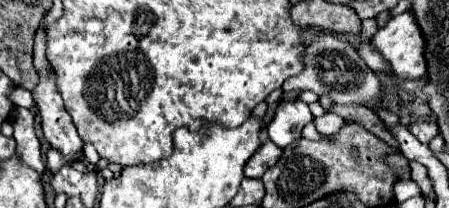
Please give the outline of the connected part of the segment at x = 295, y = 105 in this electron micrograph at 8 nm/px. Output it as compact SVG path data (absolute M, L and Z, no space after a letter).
M300 100L282 102L276 110L274 120L268 124L268 138L276 146L286 148L302 138L302 128L312 120L314 120L314 116L312 116L308 104L304 104Z

